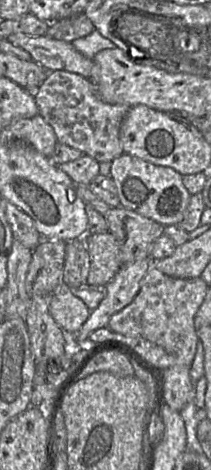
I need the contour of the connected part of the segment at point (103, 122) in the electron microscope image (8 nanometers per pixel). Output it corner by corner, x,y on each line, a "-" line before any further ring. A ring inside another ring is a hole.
65,70
50,71
33,94
39,114
53,127
58,142
78,149
98,162
112,162
124,153
120,128
130,106
102,101
90,79

